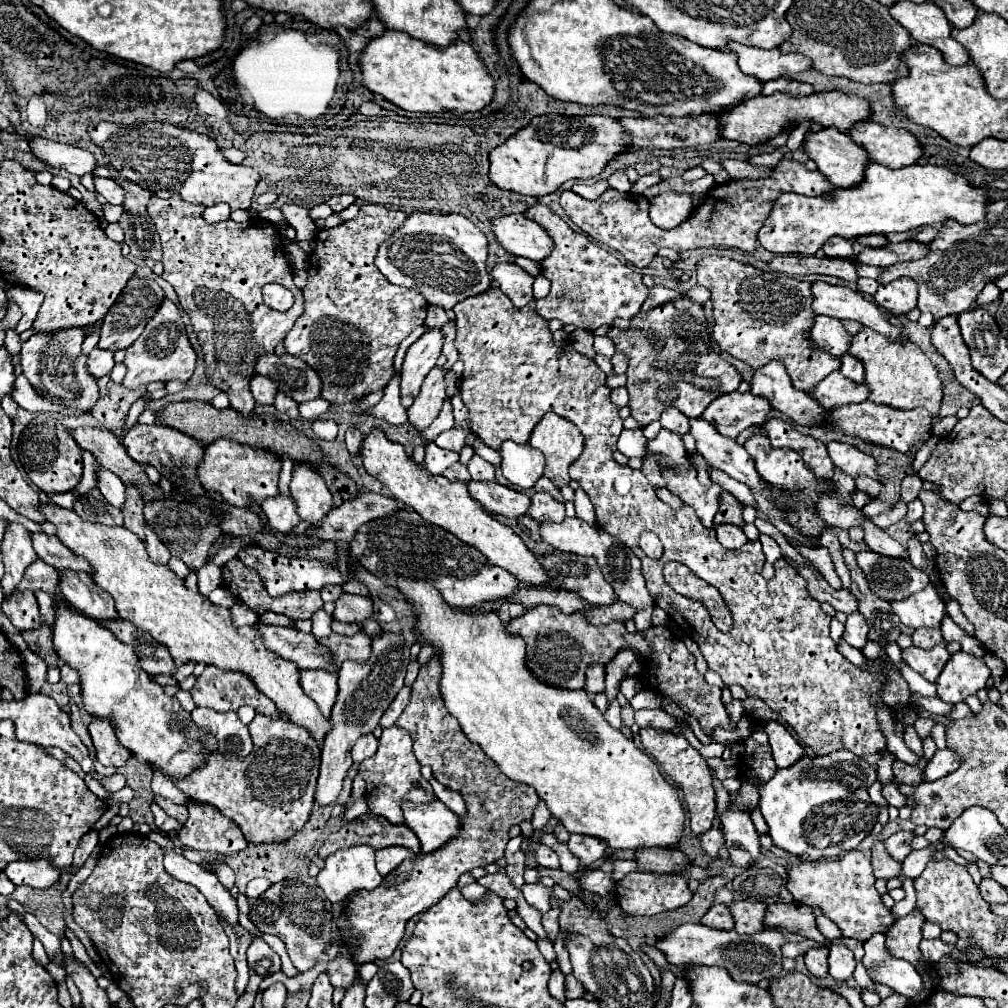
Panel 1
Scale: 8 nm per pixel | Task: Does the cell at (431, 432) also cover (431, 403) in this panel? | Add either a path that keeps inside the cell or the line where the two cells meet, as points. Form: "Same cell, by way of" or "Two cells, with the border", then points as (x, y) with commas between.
Two cells, with the border (420, 432), (427, 429), (433, 423), (441, 412), (443, 403), (448, 400)

